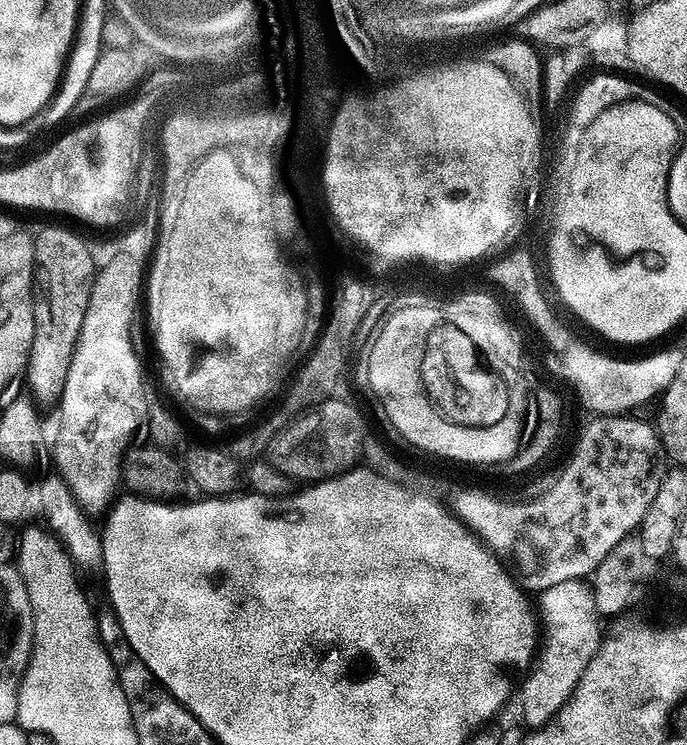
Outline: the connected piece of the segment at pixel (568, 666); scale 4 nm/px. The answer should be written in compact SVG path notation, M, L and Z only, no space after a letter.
M584 580L558 582L558 586L550 586L539 593L538 608L542 613L542 620L546 622L548 630L546 638L542 640L542 647L531 665L524 685L519 685L520 712L524 715L523 723L529 729L543 728L566 706L566 702L574 694L586 666L600 649L600 611L594 606L594 594L591 587Z

